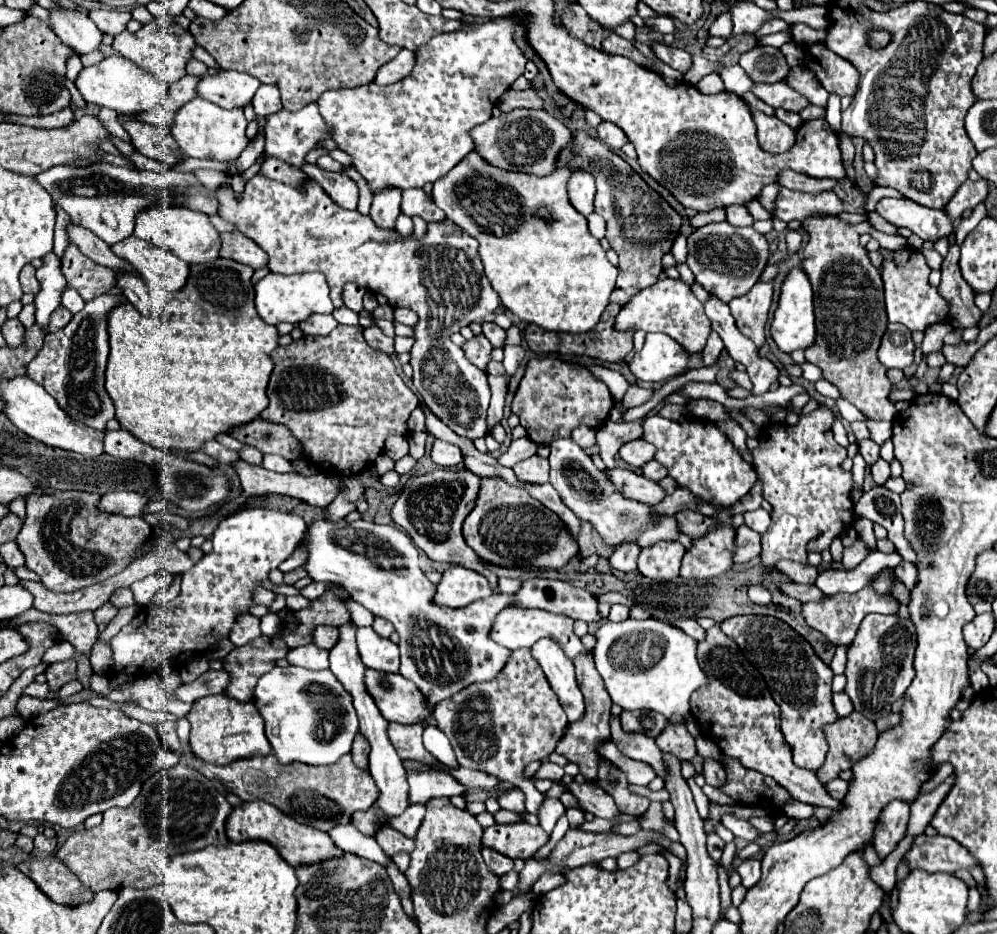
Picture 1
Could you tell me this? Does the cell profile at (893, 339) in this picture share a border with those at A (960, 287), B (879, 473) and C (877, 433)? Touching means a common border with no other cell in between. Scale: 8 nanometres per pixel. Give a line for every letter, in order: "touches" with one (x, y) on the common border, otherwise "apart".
A: apart
B: apart
C: apart

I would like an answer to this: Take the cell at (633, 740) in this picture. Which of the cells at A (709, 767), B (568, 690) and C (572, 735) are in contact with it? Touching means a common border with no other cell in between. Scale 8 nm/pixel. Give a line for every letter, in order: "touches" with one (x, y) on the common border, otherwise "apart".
A: apart
B: apart
C: touches (609, 724)

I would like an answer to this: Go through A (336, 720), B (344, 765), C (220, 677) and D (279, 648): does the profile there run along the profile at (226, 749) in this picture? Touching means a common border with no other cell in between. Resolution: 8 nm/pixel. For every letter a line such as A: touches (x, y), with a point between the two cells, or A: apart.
A: touches (264, 725)
B: touches (237, 759)
C: touches (207, 695)
D: touches (236, 698)

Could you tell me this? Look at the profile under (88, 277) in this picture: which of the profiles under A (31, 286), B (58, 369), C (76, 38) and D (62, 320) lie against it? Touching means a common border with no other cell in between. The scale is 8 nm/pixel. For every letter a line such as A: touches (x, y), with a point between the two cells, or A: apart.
A: apart
B: touches (97, 297)
C: apart
D: apart

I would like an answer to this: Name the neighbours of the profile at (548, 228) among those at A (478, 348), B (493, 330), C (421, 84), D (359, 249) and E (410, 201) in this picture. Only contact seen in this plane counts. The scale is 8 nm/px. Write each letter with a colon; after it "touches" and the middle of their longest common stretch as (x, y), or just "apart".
A: apart
B: apart
C: touches (455, 165)
D: touches (478, 255)
E: touches (438, 206)

